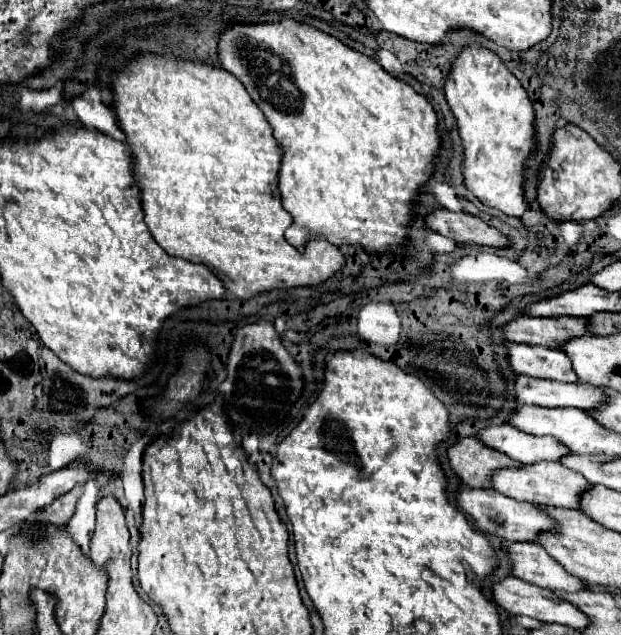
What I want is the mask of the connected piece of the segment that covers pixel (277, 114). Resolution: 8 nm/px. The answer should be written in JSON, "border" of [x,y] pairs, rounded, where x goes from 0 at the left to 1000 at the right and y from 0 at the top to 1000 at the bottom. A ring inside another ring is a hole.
{"border":[[[459,30],[452,36],[427,36],[427,39],[375,39],[369,49],[362,49],[356,55],[353,93],[356,93],[356,102],[391,131],[391,137],[401,143],[411,165],[427,178],[430,191],[440,200],[440,213],[446,216],[446,222],[456,235],[452,269],[449,269],[449,301],[452,301],[456,326],[472,342],[472,354],[459,364],[459,376],[472,389],[481,389],[485,398],[491,395],[491,386],[501,376],[520,373],[523,380],[530,380],[539,389],[568,386],[568,389],[581,389],[588,395],[610,398],[610,402],[623,402],[623,398],[626,402],[652,402],[655,398],[655,380],[659,380],[655,361],[668,342],[665,323],[678,320],[675,304],[681,301],[684,288],[697,279],[700,250],[710,238],[710,216],[704,209],[704,178],[697,175],[694,162],[681,150],[665,143],[655,131],[626,118],[610,99],[604,99],[591,87],[562,77],[546,61],[539,61],[527,52],[517,52],[514,46],[507,46],[501,39],[475,36],[469,30]]]}

